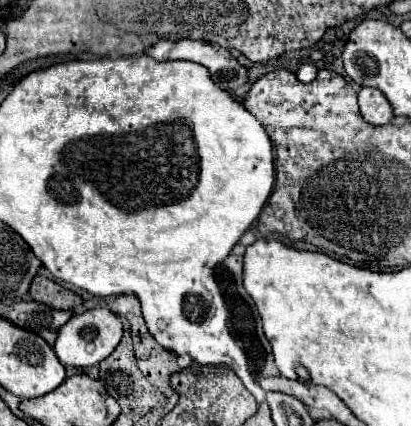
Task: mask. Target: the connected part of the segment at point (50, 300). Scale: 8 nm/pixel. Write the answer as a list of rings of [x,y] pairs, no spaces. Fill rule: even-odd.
[[[36,276],[32,286],[30,286],[30,296],[36,302],[42,302],[50,308],[58,308],[58,310],[74,310],[76,308],[76,294],[64,286],[60,286],[58,282],[52,282],[48,278]]]

